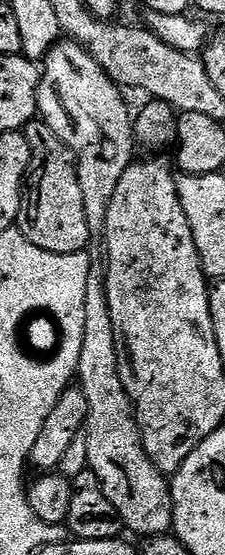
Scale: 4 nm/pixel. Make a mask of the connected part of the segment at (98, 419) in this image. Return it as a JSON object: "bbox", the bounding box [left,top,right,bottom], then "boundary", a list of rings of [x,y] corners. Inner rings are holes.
{"bbox":[77,261,175,537],"boundary":[[[99,261],[92,262],[89,285],[85,285],[85,337],[81,337],[77,386],[85,393],[85,401],[89,401],[85,428],[89,449],[87,465],[101,481],[105,497],[113,501],[124,528],[128,532],[136,531],[139,537],[168,534],[175,522],[171,485],[168,476],[162,475],[157,465],[149,461],[133,404],[125,393],[125,385],[121,385],[113,319],[109,317],[105,267]]]}

